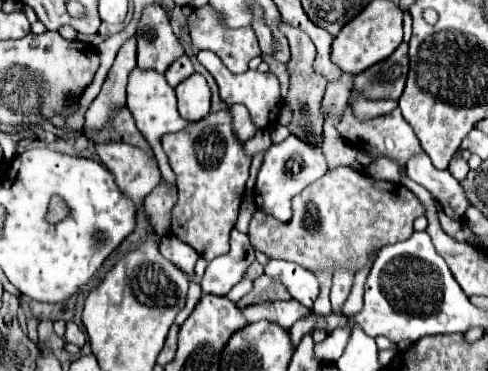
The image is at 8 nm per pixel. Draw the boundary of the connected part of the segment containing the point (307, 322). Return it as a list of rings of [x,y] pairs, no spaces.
[[[309,313],[307,317],[301,317],[291,329],[289,329],[289,333],[291,333],[291,339],[293,339],[293,345],[299,345],[299,341],[301,341],[301,337],[305,335],[305,333],[309,333],[315,325],[317,325],[317,321],[319,321],[321,317],[317,315],[317,313]]]

